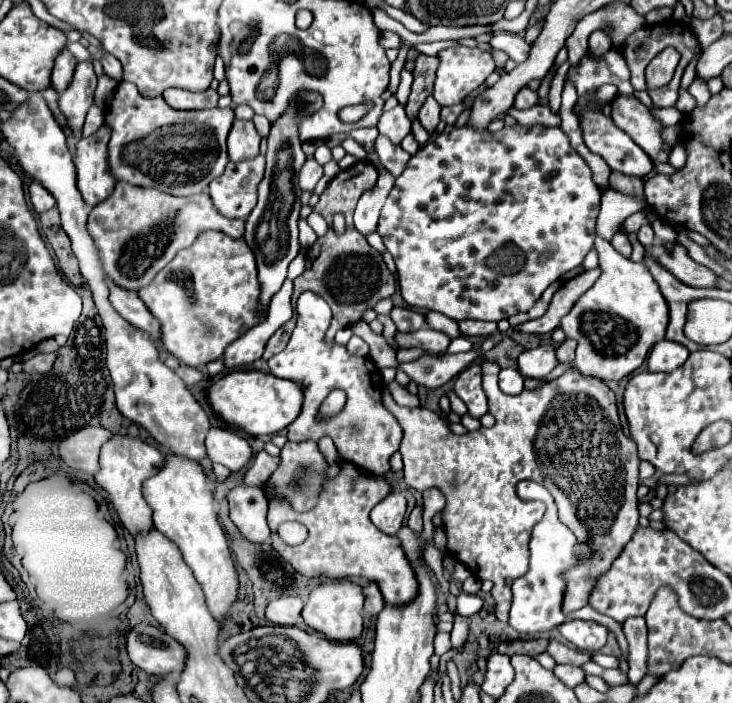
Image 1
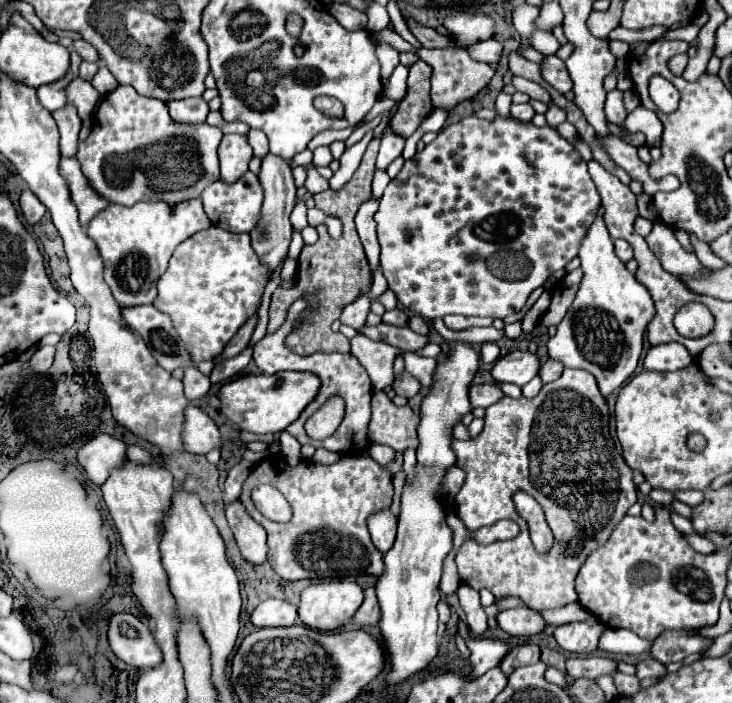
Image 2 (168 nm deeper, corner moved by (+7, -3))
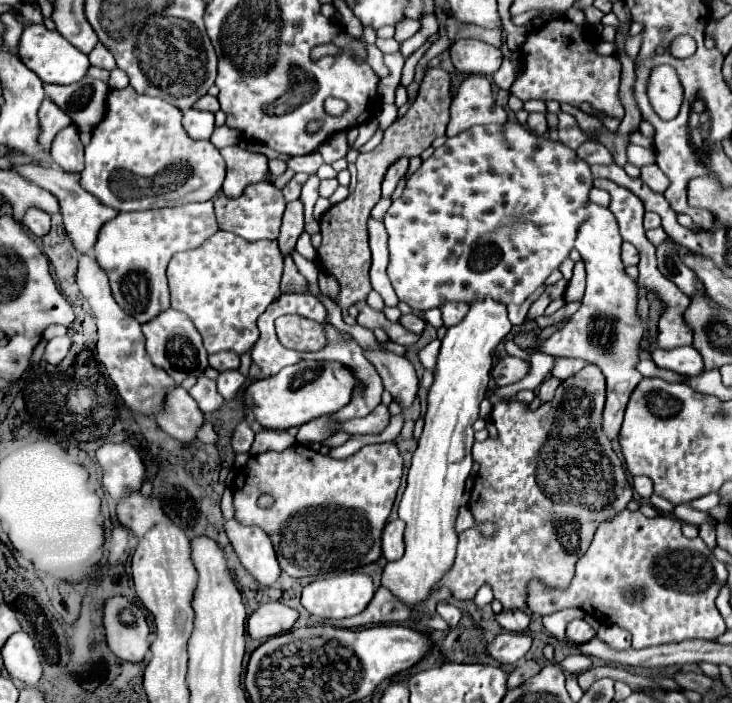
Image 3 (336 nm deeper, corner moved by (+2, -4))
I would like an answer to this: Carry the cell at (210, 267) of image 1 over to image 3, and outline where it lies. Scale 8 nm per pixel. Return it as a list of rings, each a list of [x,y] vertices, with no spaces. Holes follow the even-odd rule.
[[[219,230],[201,248],[179,252],[171,258],[167,268],[171,308],[193,320],[209,354],[233,350],[241,356],[259,338],[257,318],[279,296],[281,274],[283,256],[277,240],[247,242],[237,234]]]

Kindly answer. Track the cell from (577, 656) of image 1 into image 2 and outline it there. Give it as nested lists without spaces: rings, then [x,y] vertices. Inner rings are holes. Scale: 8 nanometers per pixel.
[[[568,657],[566,659],[566,671],[574,677],[586,677],[586,679],[594,679],[598,675],[610,675],[612,671],[616,671],[616,661],[606,659],[606,657]]]

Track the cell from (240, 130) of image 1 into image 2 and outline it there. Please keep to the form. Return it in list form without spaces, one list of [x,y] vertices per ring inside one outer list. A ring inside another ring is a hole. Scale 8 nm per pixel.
[[[224,135],[218,147],[218,157],[220,179],[234,183],[242,173],[248,171],[248,163],[252,159],[252,149],[246,141],[246,135]]]

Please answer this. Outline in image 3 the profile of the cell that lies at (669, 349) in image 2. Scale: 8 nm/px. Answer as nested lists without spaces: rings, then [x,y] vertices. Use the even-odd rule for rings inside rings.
[[[681,346],[675,350],[653,350],[653,362],[659,368],[673,370],[685,376],[699,376],[703,372],[703,358],[693,346]]]

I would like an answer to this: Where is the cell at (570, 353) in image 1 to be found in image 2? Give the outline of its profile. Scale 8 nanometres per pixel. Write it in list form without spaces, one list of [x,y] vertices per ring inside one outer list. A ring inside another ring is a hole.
[[[548,359],[542,369],[540,369],[540,377],[544,383],[550,383],[550,381],[556,381],[564,371],[564,365],[560,361],[554,361],[554,359]]]

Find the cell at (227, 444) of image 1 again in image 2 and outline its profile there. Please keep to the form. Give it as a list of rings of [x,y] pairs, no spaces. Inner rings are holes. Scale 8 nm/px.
[[[188,405],[184,425],[184,449],[194,455],[206,455],[218,447],[222,447],[222,439],[216,423],[202,409]]]

